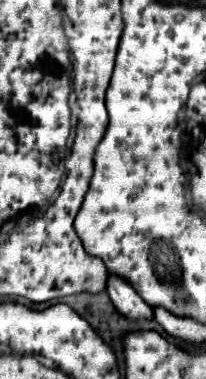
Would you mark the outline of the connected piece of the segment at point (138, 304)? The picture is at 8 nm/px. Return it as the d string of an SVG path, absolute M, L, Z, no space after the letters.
M108 273L108 285L106 291L116 305L116 309L126 315L128 319L142 319L142 317L152 317L152 307L144 305L142 297L136 293L136 289L118 275Z

